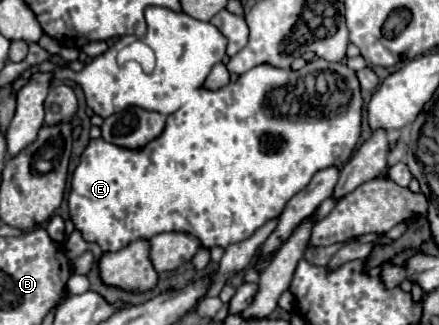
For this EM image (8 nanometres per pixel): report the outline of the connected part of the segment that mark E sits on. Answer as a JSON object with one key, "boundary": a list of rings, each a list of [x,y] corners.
{"boundary":[[[313,59],[299,71],[261,65],[261,67],[253,67],[253,71],[247,71],[245,75],[239,75],[233,83],[229,83],[227,87],[223,87],[219,91],[205,91],[201,87],[201,89],[195,89],[193,95],[195,97],[189,103],[185,103],[185,107],[181,107],[179,111],[175,111],[167,117],[165,131],[153,143],[149,143],[145,149],[125,151],[121,147],[113,147],[111,143],[105,143],[103,139],[91,139],[89,141],[87,149],[81,155],[81,163],[73,171],[71,191],[69,191],[69,199],[67,199],[69,201],[69,213],[71,213],[71,219],[75,223],[75,229],[79,229],[83,233],[85,241],[97,243],[103,251],[119,251],[119,249],[123,249],[125,245],[129,245],[137,239],[151,239],[153,235],[159,235],[159,233],[165,233],[165,231],[189,233],[193,237],[197,237],[203,243],[203,247],[207,247],[207,249],[211,249],[213,245],[229,247],[233,243],[245,241],[261,225],[275,219],[283,211],[285,203],[297,191],[301,191],[309,185],[309,181],[313,179],[313,175],[317,171],[321,171],[325,167],[331,167],[331,165],[333,167],[343,167],[349,161],[349,157],[353,155],[353,149],[357,147],[357,141],[361,137],[361,109],[363,109],[361,87],[359,87],[355,71],[349,69],[343,63]]]}

